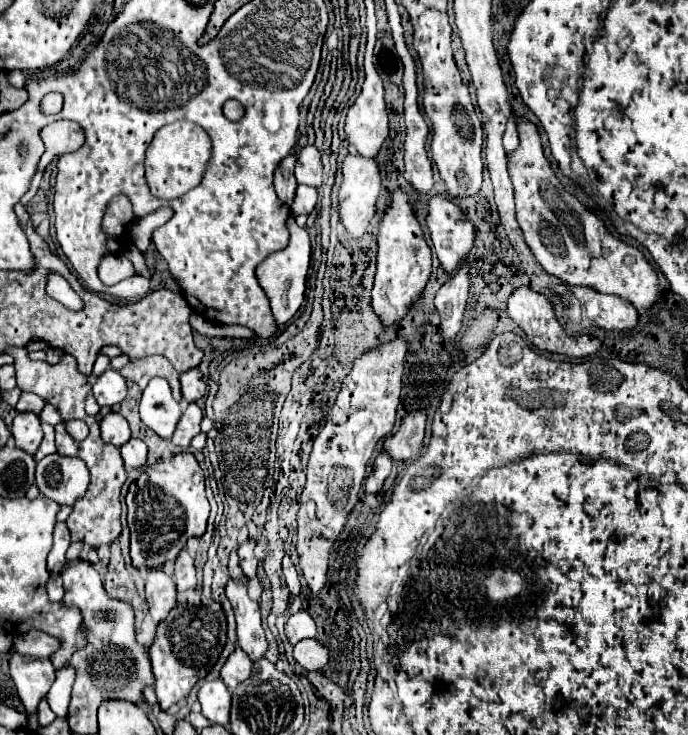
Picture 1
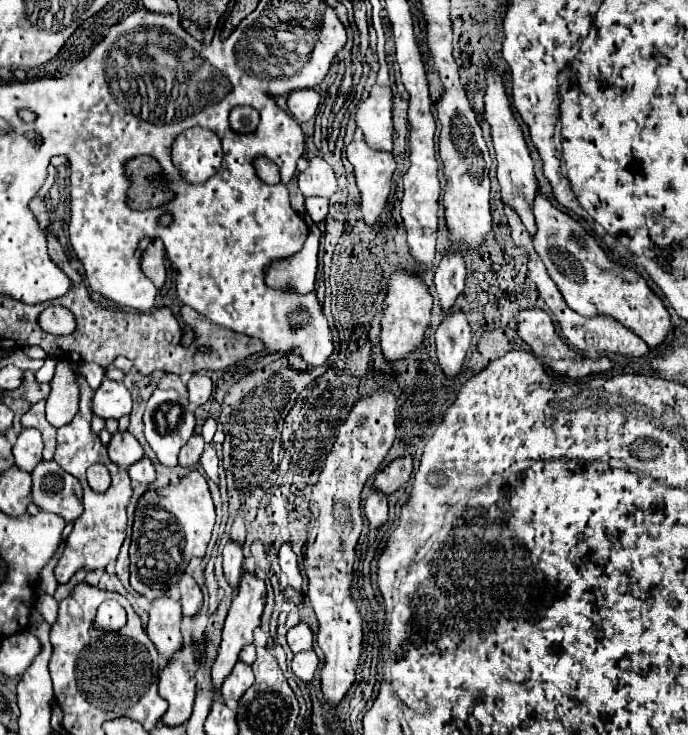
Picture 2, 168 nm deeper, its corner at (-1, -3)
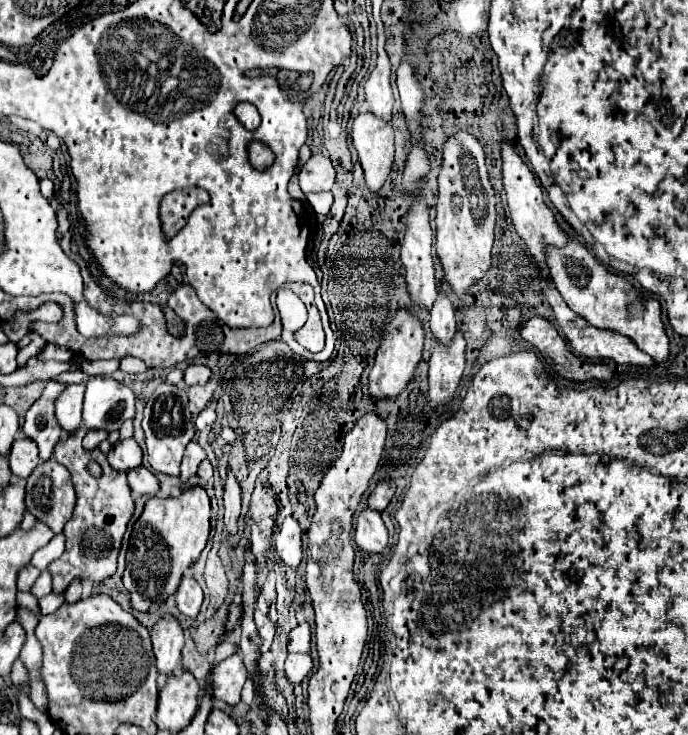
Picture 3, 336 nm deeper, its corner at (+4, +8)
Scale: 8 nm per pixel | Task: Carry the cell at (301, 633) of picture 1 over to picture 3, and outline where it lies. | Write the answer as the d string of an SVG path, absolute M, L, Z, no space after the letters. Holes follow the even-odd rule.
M307 622L299 624L297 628L291 630L289 634L288 651L291 652L309 652L309 640L311 640L311 628Z

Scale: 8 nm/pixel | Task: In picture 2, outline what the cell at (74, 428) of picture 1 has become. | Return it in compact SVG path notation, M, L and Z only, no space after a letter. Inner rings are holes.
M58 361L52 379L52 393L46 401L46 417L58 429L78 413L78 383L70 361Z

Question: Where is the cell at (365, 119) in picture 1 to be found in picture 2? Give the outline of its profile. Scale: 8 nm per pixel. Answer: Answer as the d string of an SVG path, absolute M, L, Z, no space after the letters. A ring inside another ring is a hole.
M380 57L380 73L370 91L370 97L358 105L356 123L370 147L392 151L392 89L388 79L386 59Z

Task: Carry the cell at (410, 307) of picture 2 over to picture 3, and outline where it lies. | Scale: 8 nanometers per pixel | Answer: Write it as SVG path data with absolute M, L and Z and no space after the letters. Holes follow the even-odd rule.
M397 308L395 318L389 322L383 342L377 348L375 354L375 366L371 368L369 374L369 390L373 398L387 398L387 396L397 396L407 382L413 378L413 370L417 368L421 360L421 350L423 350L423 340L425 340L425 330L421 318L417 318L411 310L407 308Z

